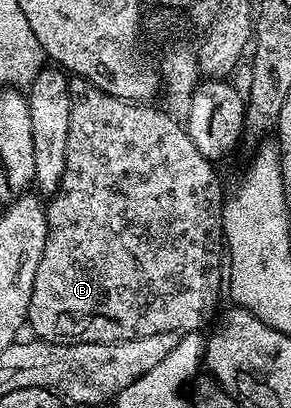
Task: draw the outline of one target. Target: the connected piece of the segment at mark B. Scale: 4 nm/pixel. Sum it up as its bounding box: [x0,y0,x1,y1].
[27,76,226,342]

